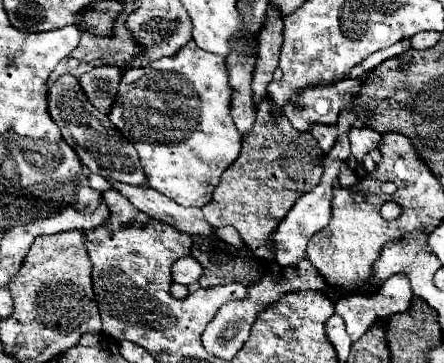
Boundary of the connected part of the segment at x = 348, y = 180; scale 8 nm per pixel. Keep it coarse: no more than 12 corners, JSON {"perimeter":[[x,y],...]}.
{"perimeter":[[347,164],[341,166],[339,184],[355,186],[357,174]]}

